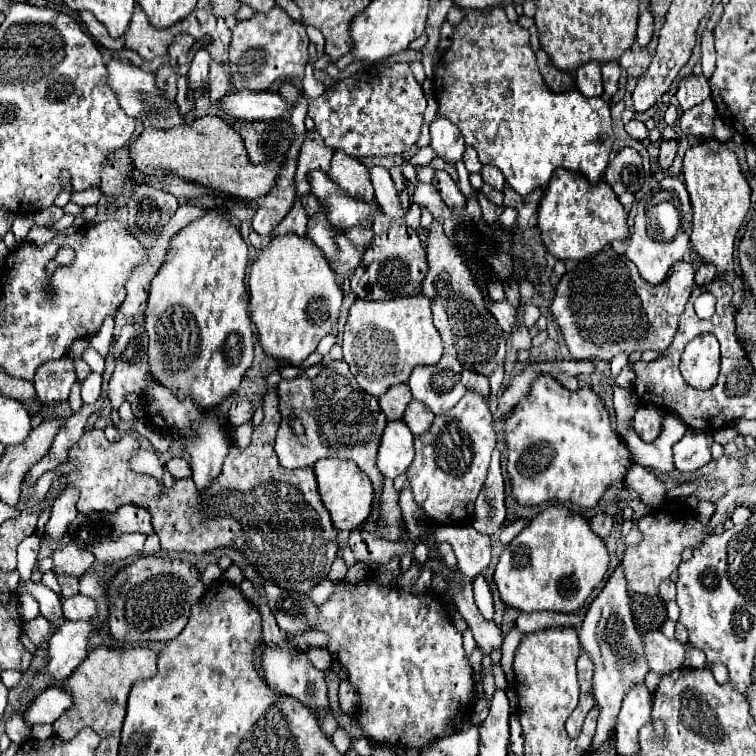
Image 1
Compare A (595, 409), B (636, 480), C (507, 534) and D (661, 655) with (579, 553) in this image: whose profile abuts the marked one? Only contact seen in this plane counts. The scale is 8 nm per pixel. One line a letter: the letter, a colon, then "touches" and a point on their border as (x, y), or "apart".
A: touches (553, 503)
B: apart
C: touches (517, 534)
D: apart

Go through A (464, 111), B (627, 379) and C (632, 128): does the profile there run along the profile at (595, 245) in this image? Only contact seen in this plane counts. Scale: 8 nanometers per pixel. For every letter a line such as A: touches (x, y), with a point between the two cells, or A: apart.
A: touches (573, 171)
B: apart
C: apart

